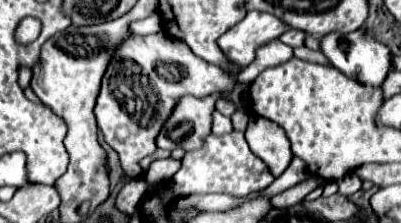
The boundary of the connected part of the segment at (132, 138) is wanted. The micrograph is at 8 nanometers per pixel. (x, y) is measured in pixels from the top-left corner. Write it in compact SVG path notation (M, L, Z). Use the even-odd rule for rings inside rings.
M164 30L148 36L130 34L130 38L124 38L112 54L102 78L102 90L94 114L104 140L118 152L124 172L138 178L144 174L138 162L154 154L154 138L158 136L162 122L170 116L174 102L186 94L204 98L220 92L228 92L228 100L246 110L246 86L238 86L232 76L220 70L220 66L198 58L178 38L170 38Z

